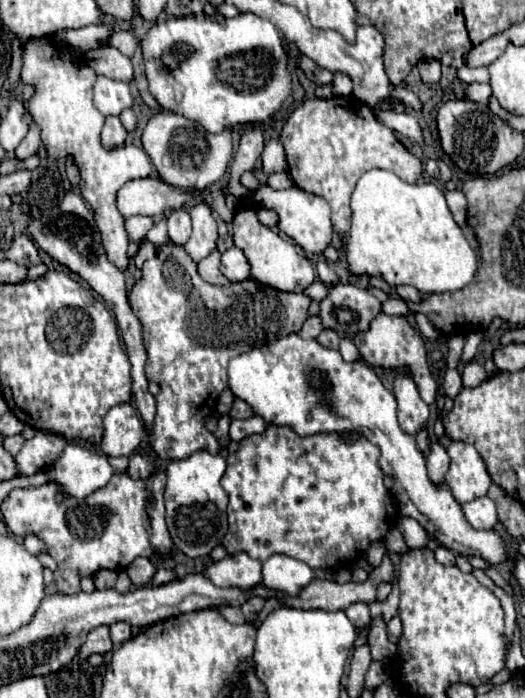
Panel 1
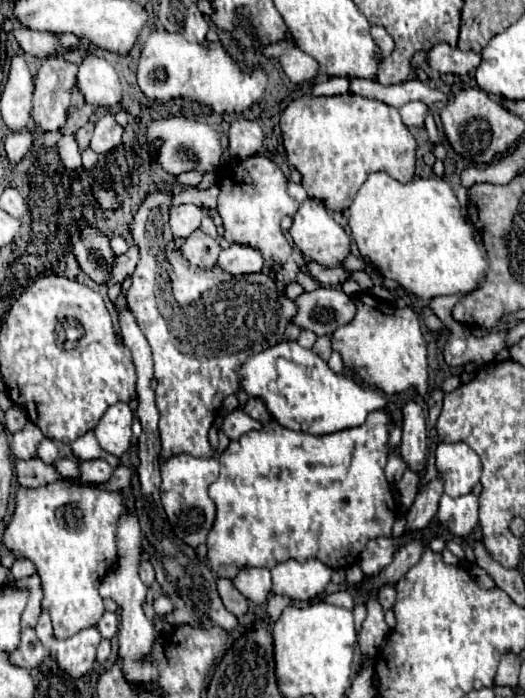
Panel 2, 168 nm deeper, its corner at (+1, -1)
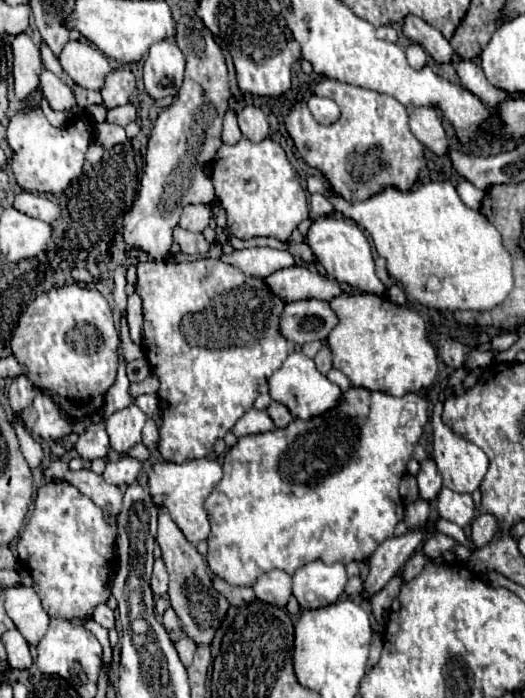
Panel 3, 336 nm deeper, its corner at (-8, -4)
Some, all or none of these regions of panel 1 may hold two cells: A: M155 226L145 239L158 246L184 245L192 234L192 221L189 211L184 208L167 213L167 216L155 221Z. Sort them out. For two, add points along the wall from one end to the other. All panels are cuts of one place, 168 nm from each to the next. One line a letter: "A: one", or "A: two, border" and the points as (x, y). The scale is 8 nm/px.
A: two, border (166, 216), (167, 236), (173, 243)

